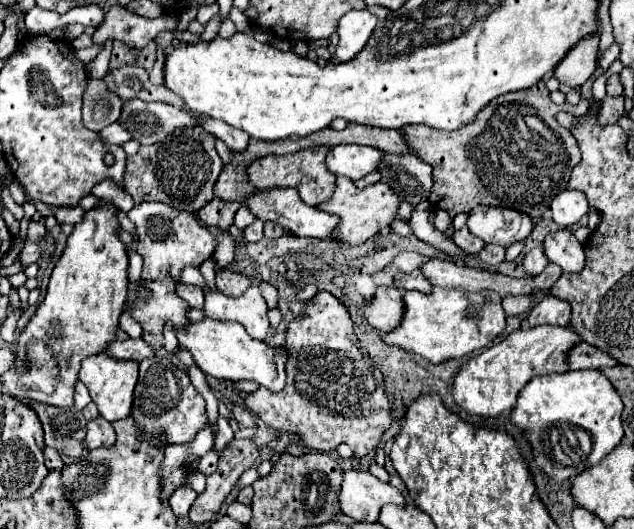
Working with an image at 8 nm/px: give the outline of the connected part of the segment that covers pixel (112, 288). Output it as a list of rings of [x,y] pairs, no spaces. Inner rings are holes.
[[[100,203],[86,211],[82,221],[74,225],[66,249],[52,271],[48,293],[28,327],[20,333],[20,341],[44,341],[52,349],[60,369],[56,389],[50,395],[34,393],[36,397],[26,397],[30,401],[70,407],[74,403],[74,383],[78,381],[82,359],[102,353],[106,345],[116,339],[118,319],[124,311],[128,293],[128,247],[118,235],[118,213],[120,209],[116,205]]]

